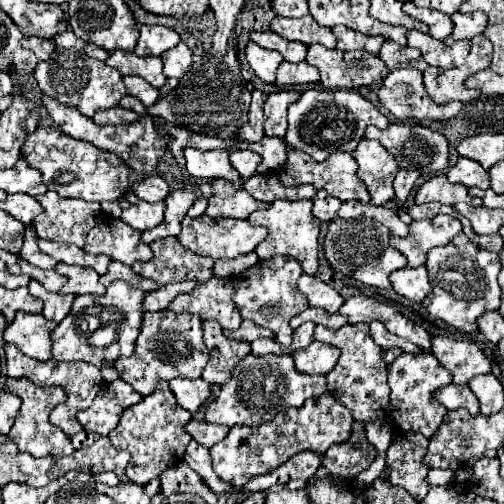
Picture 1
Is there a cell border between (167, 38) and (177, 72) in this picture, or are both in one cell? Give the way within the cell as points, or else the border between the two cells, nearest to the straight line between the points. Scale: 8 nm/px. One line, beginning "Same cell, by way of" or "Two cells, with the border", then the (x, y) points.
Two cells, with the border (160, 57), (164, 52), (167, 52), (168, 50), (175, 48), (181, 41)

